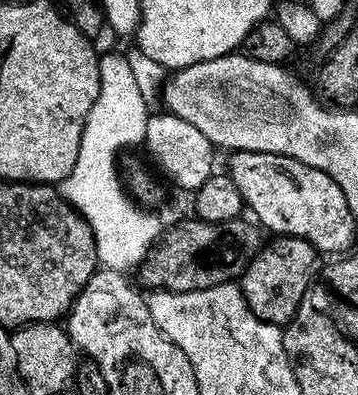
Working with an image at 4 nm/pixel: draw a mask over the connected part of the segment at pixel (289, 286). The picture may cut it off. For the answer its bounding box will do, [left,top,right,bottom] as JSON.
[238,236,318,326]

